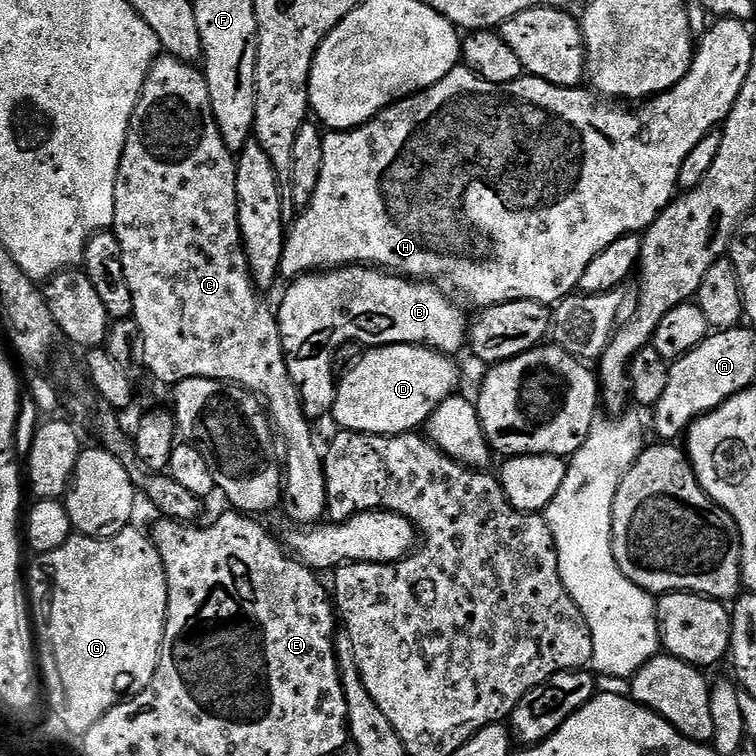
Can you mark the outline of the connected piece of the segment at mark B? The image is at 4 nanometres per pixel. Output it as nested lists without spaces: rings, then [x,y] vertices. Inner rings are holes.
[[[345,266],[309,272],[289,284],[292,285],[280,300],[276,321],[280,323],[280,337],[290,378],[298,386],[304,413],[310,418],[327,417],[331,413],[338,383],[338,377],[332,370],[332,360],[336,357],[336,351],[351,340],[357,340],[368,348],[385,348],[388,344],[419,344],[445,354],[465,351],[468,343],[470,320],[464,317],[465,309],[431,282],[410,280],[371,266]]]

